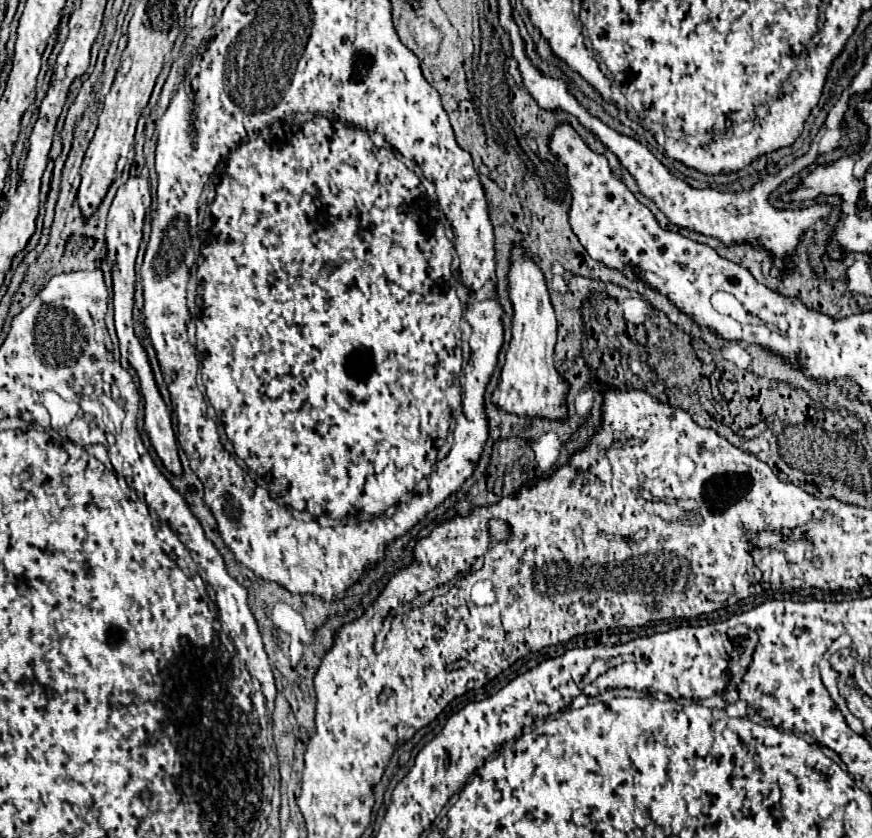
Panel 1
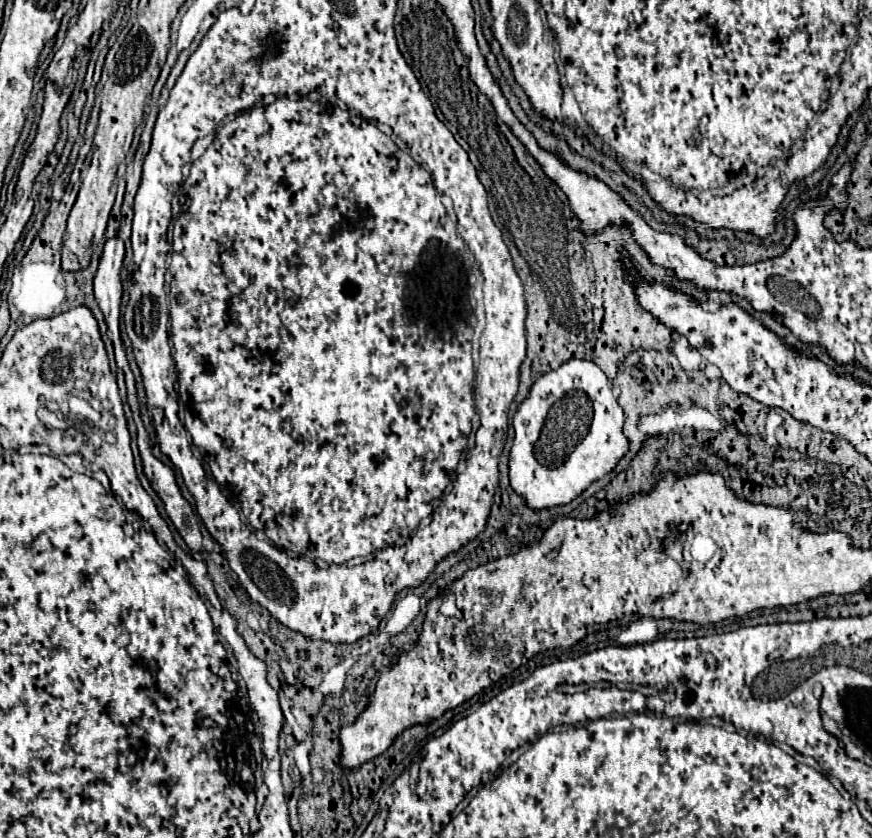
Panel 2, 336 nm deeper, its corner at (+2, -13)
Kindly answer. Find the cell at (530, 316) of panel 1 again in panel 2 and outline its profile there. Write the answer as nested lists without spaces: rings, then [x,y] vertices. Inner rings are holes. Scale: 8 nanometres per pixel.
[[[571,359],[557,370],[539,377],[531,387],[529,397],[519,405],[513,427],[515,441],[509,457],[509,483],[521,495],[529,509],[543,511],[557,505],[571,503],[593,481],[615,469],[619,459],[629,451],[629,439],[623,433],[625,413],[611,393],[611,381],[593,361]]]

